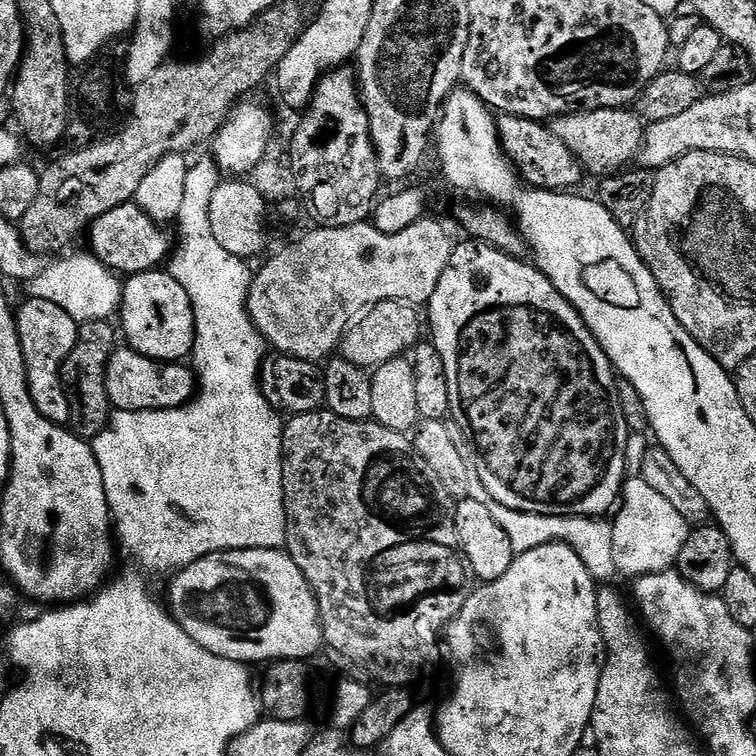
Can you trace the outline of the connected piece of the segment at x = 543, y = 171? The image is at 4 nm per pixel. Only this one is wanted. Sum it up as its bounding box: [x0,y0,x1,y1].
[496,115,586,192]

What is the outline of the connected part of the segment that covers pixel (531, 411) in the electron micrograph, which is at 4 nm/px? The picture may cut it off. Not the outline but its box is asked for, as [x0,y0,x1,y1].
[426,238,630,518]

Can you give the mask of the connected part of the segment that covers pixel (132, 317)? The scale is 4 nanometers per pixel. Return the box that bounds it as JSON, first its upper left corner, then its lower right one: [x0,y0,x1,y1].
[118,270,196,362]

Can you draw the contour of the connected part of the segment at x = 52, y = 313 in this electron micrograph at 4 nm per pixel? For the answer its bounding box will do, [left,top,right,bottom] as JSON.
[15,299,80,426]

